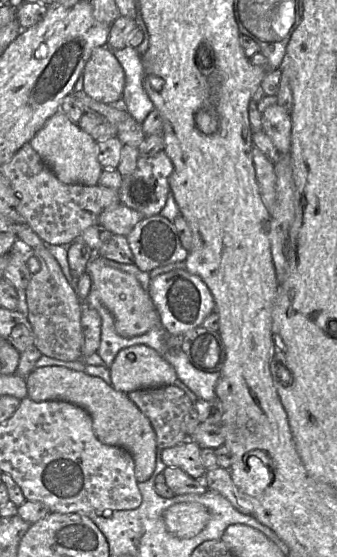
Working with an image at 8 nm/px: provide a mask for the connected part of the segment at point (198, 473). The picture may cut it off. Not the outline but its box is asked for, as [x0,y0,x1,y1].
[161,440,206,479]

